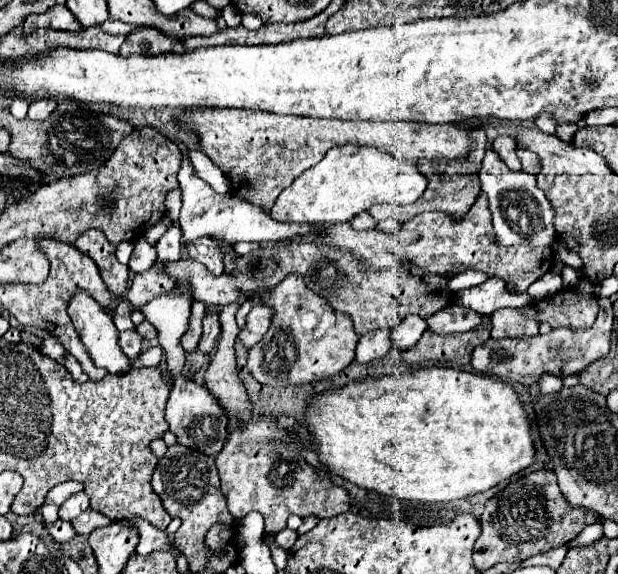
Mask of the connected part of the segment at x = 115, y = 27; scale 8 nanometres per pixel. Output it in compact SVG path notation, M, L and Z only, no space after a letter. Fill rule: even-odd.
M107 20L102 25L101 28L103 31L114 34L114 35L127 35L131 31L138 28L136 25L127 24L121 21L112 21Z

